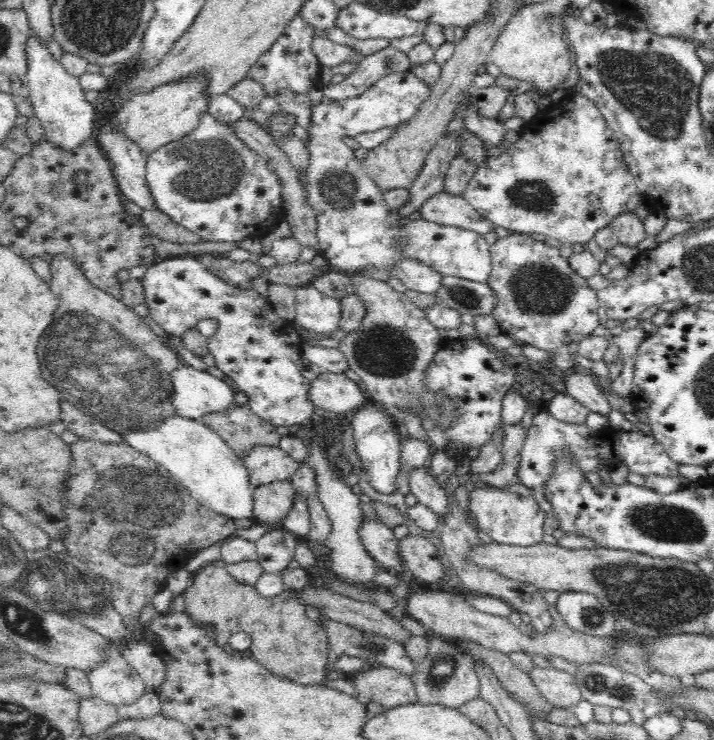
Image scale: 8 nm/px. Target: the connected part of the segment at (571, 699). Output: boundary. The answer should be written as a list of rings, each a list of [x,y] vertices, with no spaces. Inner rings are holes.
[[[534,666],[526,674],[532,678],[536,688],[540,690],[540,696],[548,700],[550,704],[560,706],[560,710],[574,710],[584,702],[580,686],[576,684],[574,676],[568,672]]]

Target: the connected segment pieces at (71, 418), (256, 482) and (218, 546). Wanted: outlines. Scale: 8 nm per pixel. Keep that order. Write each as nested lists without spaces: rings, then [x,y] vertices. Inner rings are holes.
[[[60,400],[60,420],[64,422],[64,428],[68,432],[74,432],[78,438],[84,438],[84,440],[98,440],[98,442],[124,442],[122,434],[118,434],[116,430],[112,428],[106,428],[104,424],[100,424],[98,420],[94,420],[92,416],[84,414],[80,408],[76,408],[74,404],[70,402],[64,402]]]
[[[254,446],[240,458],[244,460],[250,484],[254,488],[268,486],[270,482],[288,480],[298,470],[298,462],[294,462],[294,458],[290,458],[290,454],[284,452],[280,446]]]
[[[278,522],[278,524],[264,524],[264,526],[262,526],[262,524],[252,524],[250,528],[236,528],[234,534],[230,534],[230,536],[218,540],[216,544],[208,546],[208,548],[202,548],[198,554],[194,554],[194,556],[184,564],[184,568],[194,576],[204,564],[212,564],[216,558],[222,558],[222,546],[224,546],[224,544],[228,544],[228,542],[232,542],[232,540],[236,540],[236,538],[250,540],[250,542],[258,542],[258,540],[260,540],[268,530],[272,530],[272,528],[282,528],[282,522]]]

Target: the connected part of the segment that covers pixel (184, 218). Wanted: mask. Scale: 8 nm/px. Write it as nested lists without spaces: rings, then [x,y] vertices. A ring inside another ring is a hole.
[[[204,112],[198,126],[184,138],[160,146],[148,158],[148,186],[156,208],[170,216],[180,226],[188,228],[204,242],[230,242],[240,244],[258,230],[270,230],[276,226],[276,218],[282,218],[282,184],[276,172],[264,162],[244,140],[240,140],[228,122],[216,120],[210,112]]]

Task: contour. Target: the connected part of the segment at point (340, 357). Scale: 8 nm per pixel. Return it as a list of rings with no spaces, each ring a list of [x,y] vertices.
[[[302,346],[302,362],[310,362],[318,366],[324,374],[340,374],[352,376],[348,358],[340,352],[340,348],[318,348],[318,346]]]

